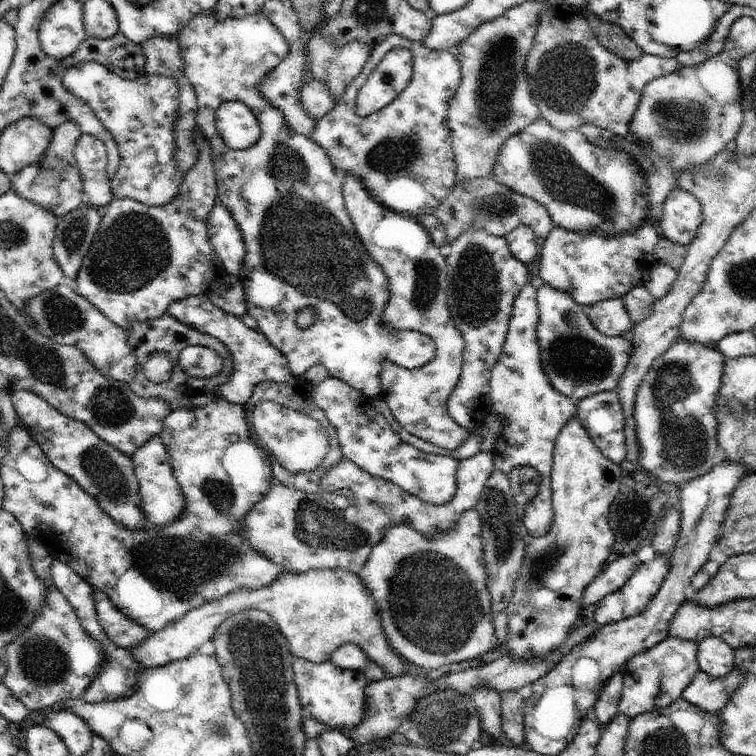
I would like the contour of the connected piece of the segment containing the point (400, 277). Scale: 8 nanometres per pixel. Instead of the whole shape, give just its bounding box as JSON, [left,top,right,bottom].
[342,174,471,450]

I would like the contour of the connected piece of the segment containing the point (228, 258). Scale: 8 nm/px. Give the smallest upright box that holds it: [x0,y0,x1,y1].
[207,200,246,276]

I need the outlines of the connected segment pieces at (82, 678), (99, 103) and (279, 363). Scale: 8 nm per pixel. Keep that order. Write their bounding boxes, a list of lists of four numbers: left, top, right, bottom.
[[1,535,108,712],[62,62,184,206],[167,294,296,405]]

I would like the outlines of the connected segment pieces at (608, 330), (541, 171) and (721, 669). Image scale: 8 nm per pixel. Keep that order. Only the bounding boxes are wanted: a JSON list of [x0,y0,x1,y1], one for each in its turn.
[[587,298,633,337],[492,117,650,238],[698,637,735,678]]

